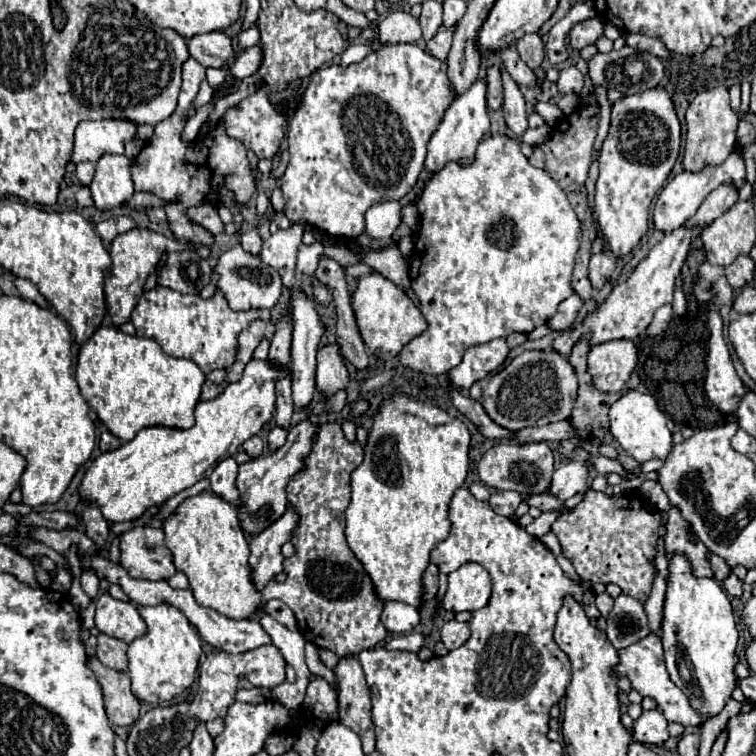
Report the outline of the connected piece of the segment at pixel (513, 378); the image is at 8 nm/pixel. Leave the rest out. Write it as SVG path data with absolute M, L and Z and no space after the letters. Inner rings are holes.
M554 349L524 351L518 357L514 357L504 369L490 377L480 403L498 425L518 431L524 427L540 427L568 419L574 409L576 391L576 373L564 355L560 355ZM540 411L542 415L538 415Z

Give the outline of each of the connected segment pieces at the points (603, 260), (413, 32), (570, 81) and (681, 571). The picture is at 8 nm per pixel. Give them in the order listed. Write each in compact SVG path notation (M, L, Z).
M610 249L592 255L590 269L588 269L588 277L590 277L594 289L600 289L608 281L608 277L616 269L616 263L618 263L618 259L616 259L616 255Z
M390 13L380 21L380 41L382 44L397 42L410 43L422 38L422 30L418 19L406 13Z
M566 67L560 71L558 79L558 89L562 95L566 93L580 93L584 87L584 77L576 67Z
M674 557L670 561L662 643L670 679L684 691L690 705L704 721L716 717L732 699L732 691L736 689L738 677L734 667L738 663L738 629L726 591L716 579L694 577L686 557Z

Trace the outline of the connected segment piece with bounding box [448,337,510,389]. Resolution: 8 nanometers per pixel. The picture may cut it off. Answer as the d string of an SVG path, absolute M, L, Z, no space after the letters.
M492 339L482 345L472 345L464 351L460 365L450 369L450 385L456 389L470 389L474 381L480 381L488 373L496 371L508 357L506 339Z

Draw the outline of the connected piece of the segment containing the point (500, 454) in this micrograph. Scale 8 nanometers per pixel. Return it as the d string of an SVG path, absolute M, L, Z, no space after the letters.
M498 443L490 447L478 463L478 477L482 479L482 483L500 491L518 491L520 495L546 493L552 473L554 455L546 443Z

